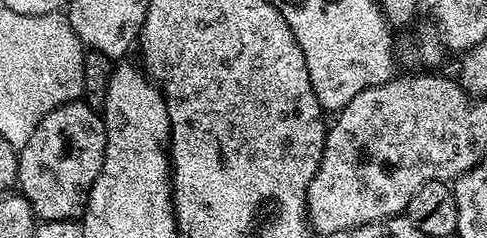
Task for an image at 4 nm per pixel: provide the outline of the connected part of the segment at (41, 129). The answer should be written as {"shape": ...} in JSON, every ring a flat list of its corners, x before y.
{"shape":[[84,102,63,104,53,109,33,130,33,138,18,149,18,191,29,202,40,221,75,220,82,217,87,196,102,170,106,130,102,115]]}

